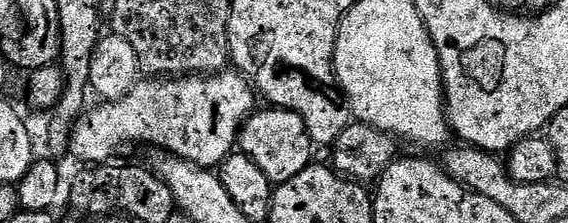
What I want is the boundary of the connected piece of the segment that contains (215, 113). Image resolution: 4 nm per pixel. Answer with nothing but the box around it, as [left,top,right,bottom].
[72,71,255,167]

